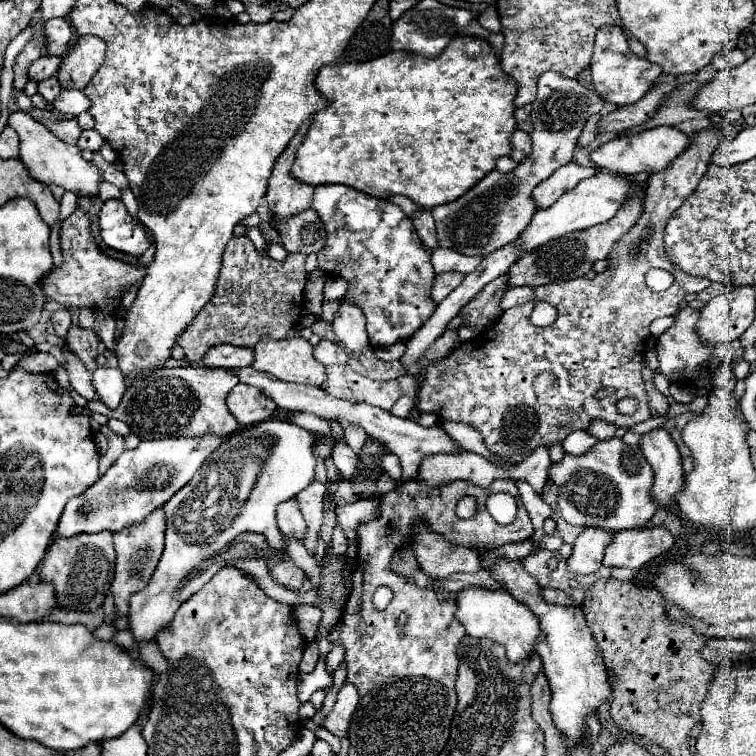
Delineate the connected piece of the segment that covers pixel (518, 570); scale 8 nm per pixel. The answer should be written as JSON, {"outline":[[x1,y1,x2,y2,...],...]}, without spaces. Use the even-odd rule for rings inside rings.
{"outline":[[499,562,495,564,495,568,489,568,489,570,495,576,503,578,503,582,507,582,511,596,525,602,541,622,541,638,535,650,543,660,543,670,547,674,547,680,553,692,553,698,549,704,553,724,559,730,561,738,565,740,567,754,571,754,571,750,589,736,587,716,597,714,597,708,611,696,607,670,601,660,599,646,585,622,585,614,579,606,559,606,559,604,543,602,543,598,539,598,537,594,539,590,537,580,531,578,523,570,521,562]]}

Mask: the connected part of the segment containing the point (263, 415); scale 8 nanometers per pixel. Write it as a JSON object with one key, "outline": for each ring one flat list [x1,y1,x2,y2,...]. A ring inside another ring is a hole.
{"outline":[[237,384,227,394,227,406,241,426,263,422,277,410,271,398,263,396,261,390,255,390,253,386,247,384]]}

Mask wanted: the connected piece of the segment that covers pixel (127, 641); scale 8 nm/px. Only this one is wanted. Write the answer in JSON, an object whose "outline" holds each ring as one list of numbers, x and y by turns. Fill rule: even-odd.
{"outline":[[121,630,121,632,117,632,115,638,113,638,113,642,117,642,123,650,133,650,133,652,135,652,135,646,137,646,131,630]]}

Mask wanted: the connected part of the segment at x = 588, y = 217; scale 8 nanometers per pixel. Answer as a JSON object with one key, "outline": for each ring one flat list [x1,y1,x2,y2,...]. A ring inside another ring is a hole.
{"outline":[[599,170,599,174,595,178,579,182,579,186,575,190,563,194,551,208,539,210,539,214,535,214,535,218,531,220,531,226,527,226,527,230,523,230,523,234,519,234,519,238,517,238,517,246,521,252,519,258,531,254,539,246,543,246,549,240,555,240,563,234,585,230,595,224,607,222,619,210,619,206,625,202,625,198,633,194,633,188,635,188,635,184,627,182,625,178,609,176,603,170]]}

